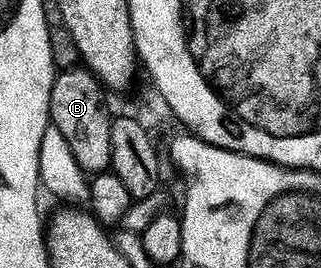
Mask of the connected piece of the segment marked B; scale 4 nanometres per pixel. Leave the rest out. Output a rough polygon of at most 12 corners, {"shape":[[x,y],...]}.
{"shape":[[84,67],[54,76],[49,119],[85,175],[111,166],[111,114]]}

